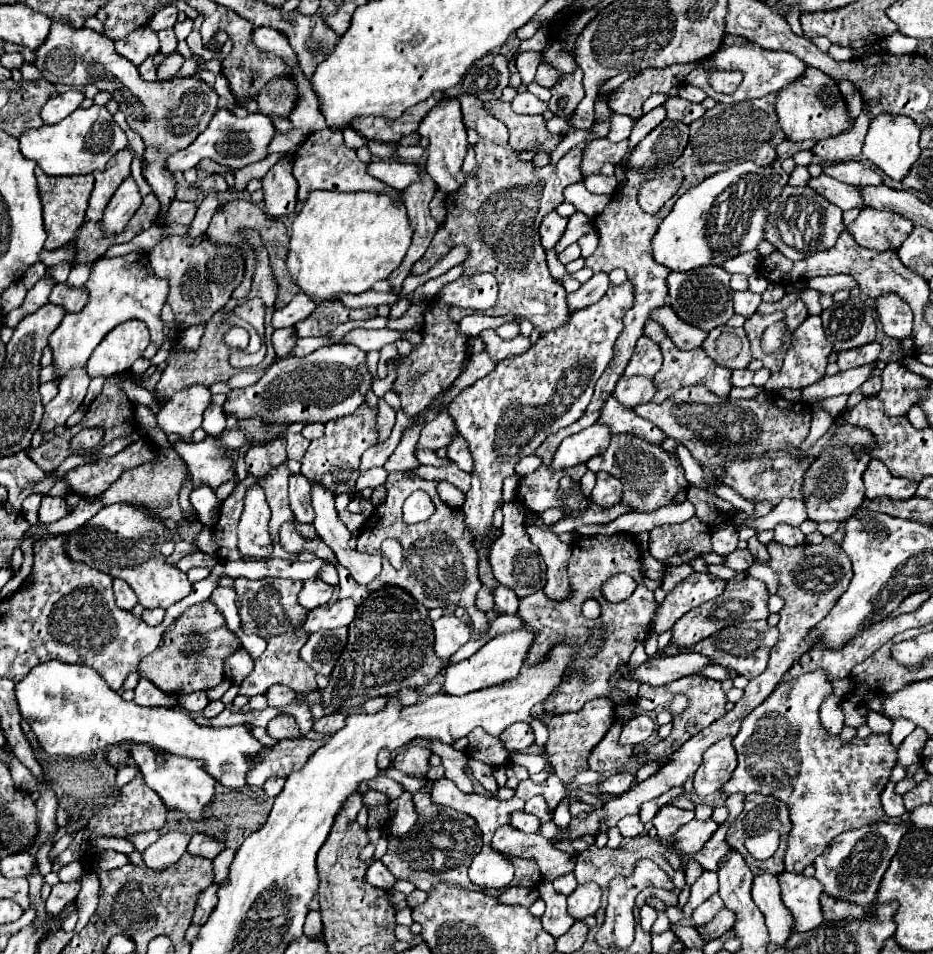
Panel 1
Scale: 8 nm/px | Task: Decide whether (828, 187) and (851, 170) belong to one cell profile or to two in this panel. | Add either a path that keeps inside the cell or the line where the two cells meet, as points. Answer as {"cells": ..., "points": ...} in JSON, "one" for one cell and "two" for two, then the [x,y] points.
{"cells":"two","points":[[823,174],[828,175],[829,177],[833,177],[833,179],[837,179],[837,181],[840,181],[841,183],[856,186]]}

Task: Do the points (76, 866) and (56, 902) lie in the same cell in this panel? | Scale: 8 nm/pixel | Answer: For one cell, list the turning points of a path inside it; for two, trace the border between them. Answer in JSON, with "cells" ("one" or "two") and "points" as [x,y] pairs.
{"cells":"two","points":[[60,881],[62,881],[62,883],[73,883],[73,881],[78,882],[79,880],[81,880]]}

